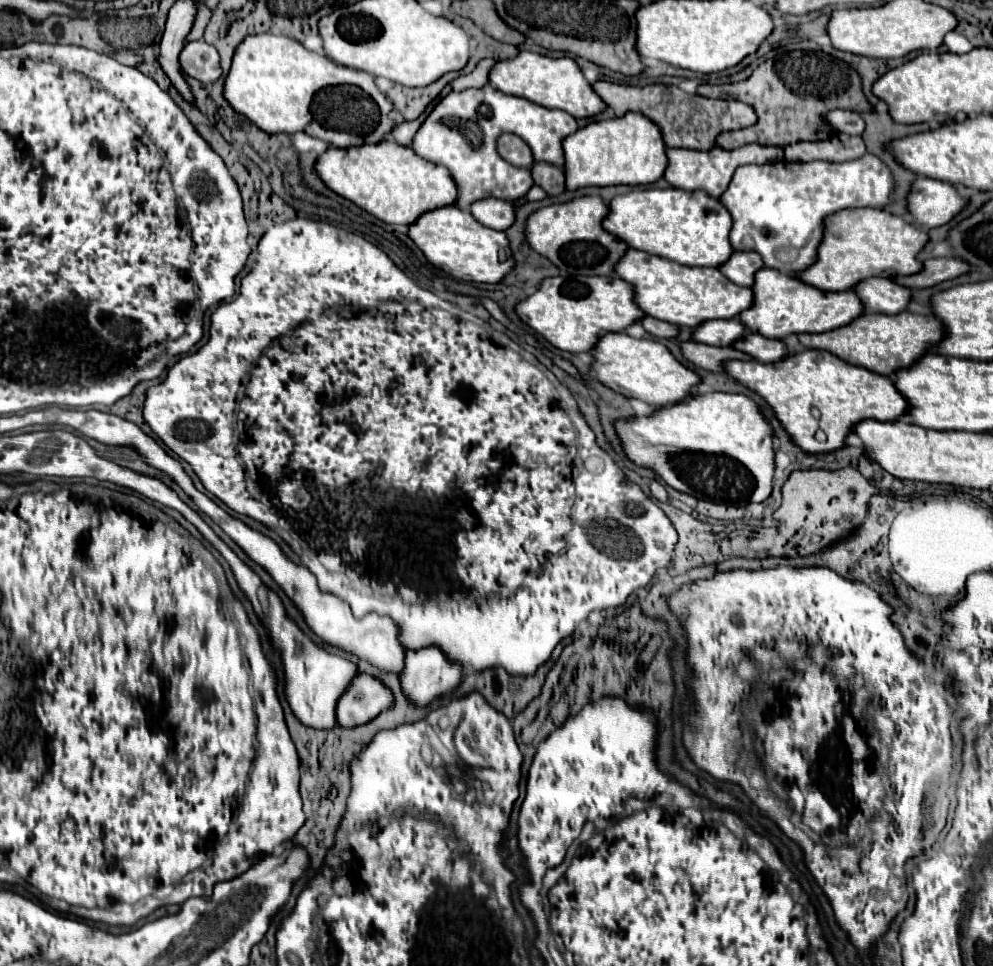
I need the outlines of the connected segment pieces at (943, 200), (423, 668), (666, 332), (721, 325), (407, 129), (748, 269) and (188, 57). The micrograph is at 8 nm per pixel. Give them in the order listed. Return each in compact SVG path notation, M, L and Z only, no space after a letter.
M918 177L912 185L908 203L914 221L920 227L932 229L946 225L952 217L956 217L968 205L968 199L946 181Z
M428 647L422 651L406 651L404 669L398 679L408 703L426 707L434 697L458 687L462 669L450 667L436 647Z
M644 317L644 319L640 319L640 323L644 325L644 329L646 329L650 335L660 337L660 339L674 339L674 337L678 337L678 333L680 333L678 325L672 325L672 323L654 319L654 317Z
M738 319L726 321L706 321L694 331L694 341L716 345L716 347L730 347L734 341L746 335L746 327Z
M420 115L418 119L414 119L414 121L402 123L402 125L394 127L394 135L392 135L392 137L396 139L398 145L406 145L406 147L410 147L410 145L412 145L412 139L414 139L414 135L416 135L416 131L420 129L422 123L424 123L422 115Z
M750 251L750 253L732 253L732 257L720 267L720 271L730 279L734 281L736 285L742 285L742 287L752 287L754 285L754 273L760 271L764 267L764 261L758 253Z
M206 41L186 43L186 47L182 49L182 55L180 55L180 63L182 63L182 71L186 75L202 81L204 85L210 85L222 77L220 55Z

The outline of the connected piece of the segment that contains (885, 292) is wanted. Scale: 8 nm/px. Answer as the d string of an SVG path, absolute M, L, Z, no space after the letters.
M884 277L866 279L860 285L856 285L854 291L862 299L866 311L874 311L874 313L902 313L906 311L912 299L910 289Z

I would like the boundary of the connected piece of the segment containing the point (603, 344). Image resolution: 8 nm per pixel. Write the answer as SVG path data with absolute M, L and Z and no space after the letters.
M606 333L594 347L594 357L596 361L592 363L592 371L598 375L600 383L616 393L642 399L656 407L686 401L692 397L692 387L700 383L700 377L692 369L682 365L664 343L654 339L634 339L626 333Z

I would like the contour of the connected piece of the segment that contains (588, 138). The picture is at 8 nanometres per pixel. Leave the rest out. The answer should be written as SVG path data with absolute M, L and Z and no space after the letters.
M642 113L594 121L564 139L566 189L606 185L648 185L658 181L668 165L660 127Z

